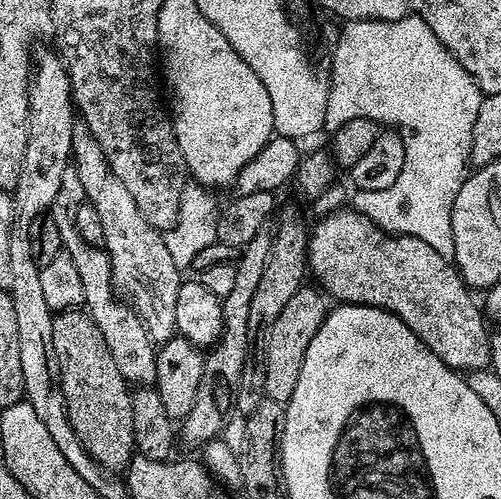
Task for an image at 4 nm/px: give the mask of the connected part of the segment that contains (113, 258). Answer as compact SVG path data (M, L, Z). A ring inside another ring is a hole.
M75 121L71 144L72 165L80 172L86 200L96 208L100 225L104 227L104 249L112 264L115 291L140 316L144 328L148 328L150 339L156 344L164 343L176 334L176 292L180 292L183 275L176 264L172 264L165 237L144 220L140 208L136 208L136 200L132 200L120 176L112 172L104 148L100 148L86 122Z

